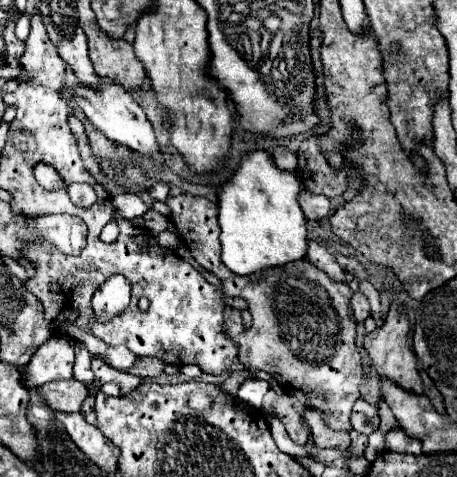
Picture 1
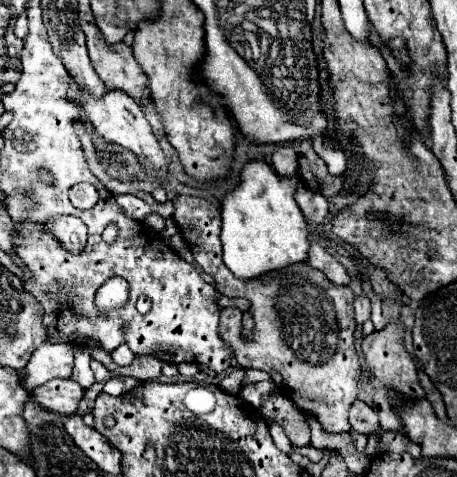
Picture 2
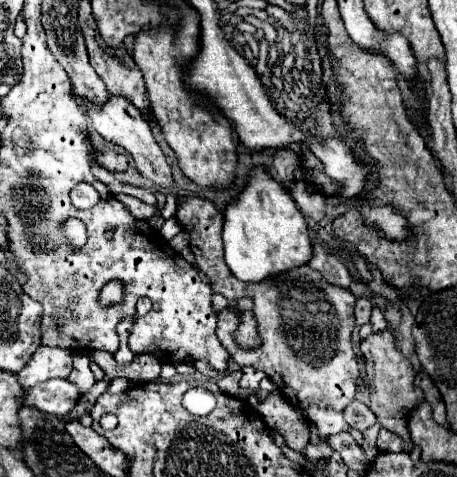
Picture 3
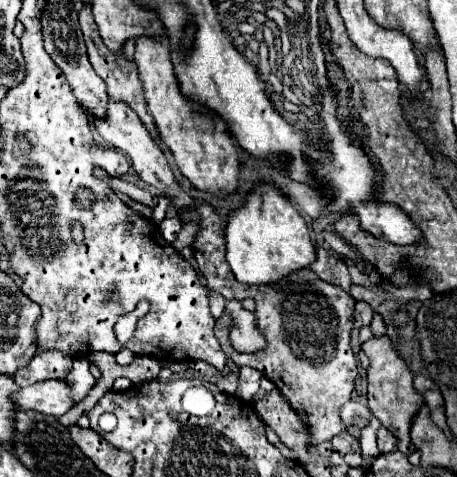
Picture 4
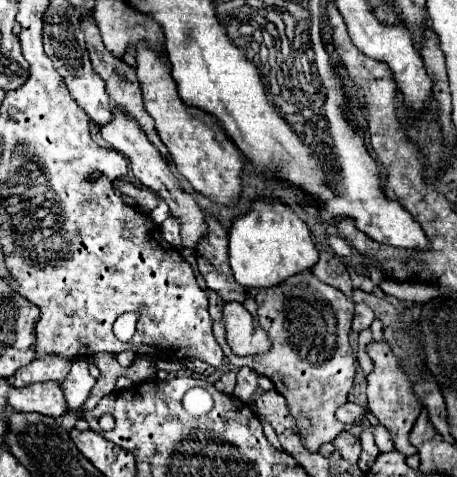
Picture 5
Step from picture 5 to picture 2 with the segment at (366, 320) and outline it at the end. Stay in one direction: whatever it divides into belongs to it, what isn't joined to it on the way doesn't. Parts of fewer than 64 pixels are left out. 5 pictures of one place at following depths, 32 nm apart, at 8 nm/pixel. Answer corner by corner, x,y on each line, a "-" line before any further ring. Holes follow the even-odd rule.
364,294
356,296
354,298
354,310
356,310
356,322
364,324
370,318
370,300

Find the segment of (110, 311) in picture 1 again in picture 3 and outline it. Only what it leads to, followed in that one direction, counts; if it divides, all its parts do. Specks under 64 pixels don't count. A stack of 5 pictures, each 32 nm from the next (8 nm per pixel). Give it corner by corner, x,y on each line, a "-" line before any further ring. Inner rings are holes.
112,280
100,290
100,304
104,308
120,304
122,300
124,300
124,284
120,280

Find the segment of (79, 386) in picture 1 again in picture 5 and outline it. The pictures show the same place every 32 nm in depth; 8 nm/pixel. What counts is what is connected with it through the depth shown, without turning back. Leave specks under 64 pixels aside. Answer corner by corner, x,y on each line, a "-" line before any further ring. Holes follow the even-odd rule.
40,382
8,392
8,404
18,412
38,412
46,416
62,416
68,410
66,392
60,382

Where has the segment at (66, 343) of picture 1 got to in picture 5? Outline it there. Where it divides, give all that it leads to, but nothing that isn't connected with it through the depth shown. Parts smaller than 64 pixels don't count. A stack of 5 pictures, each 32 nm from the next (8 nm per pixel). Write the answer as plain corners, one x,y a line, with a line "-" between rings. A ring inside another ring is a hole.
48,354
32,360
28,366
20,368
16,372
12,384
14,386
24,386
24,384
34,384
34,382
44,382
44,380
56,380
62,382
68,374
68,368
72,366
70,360
58,356
58,354

